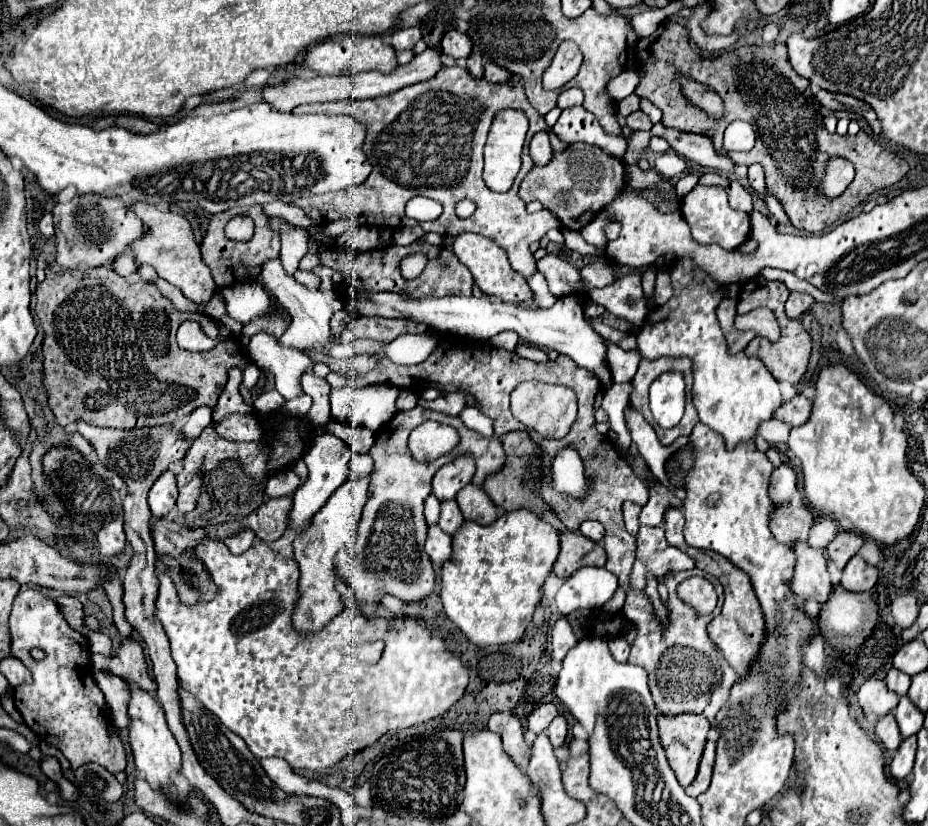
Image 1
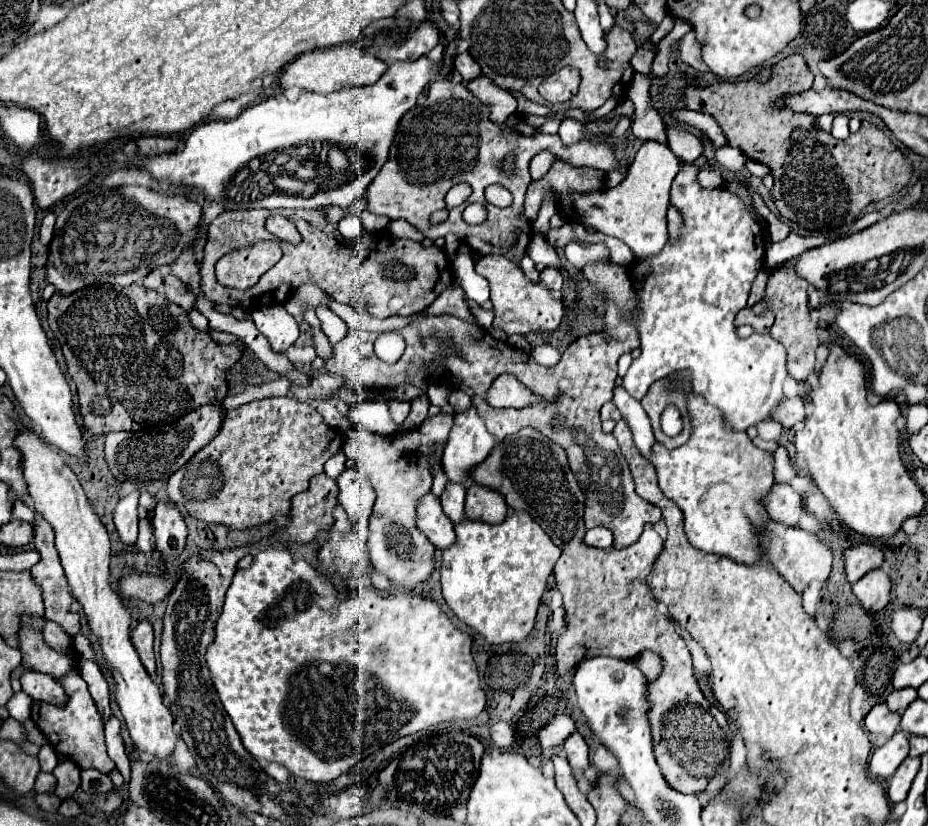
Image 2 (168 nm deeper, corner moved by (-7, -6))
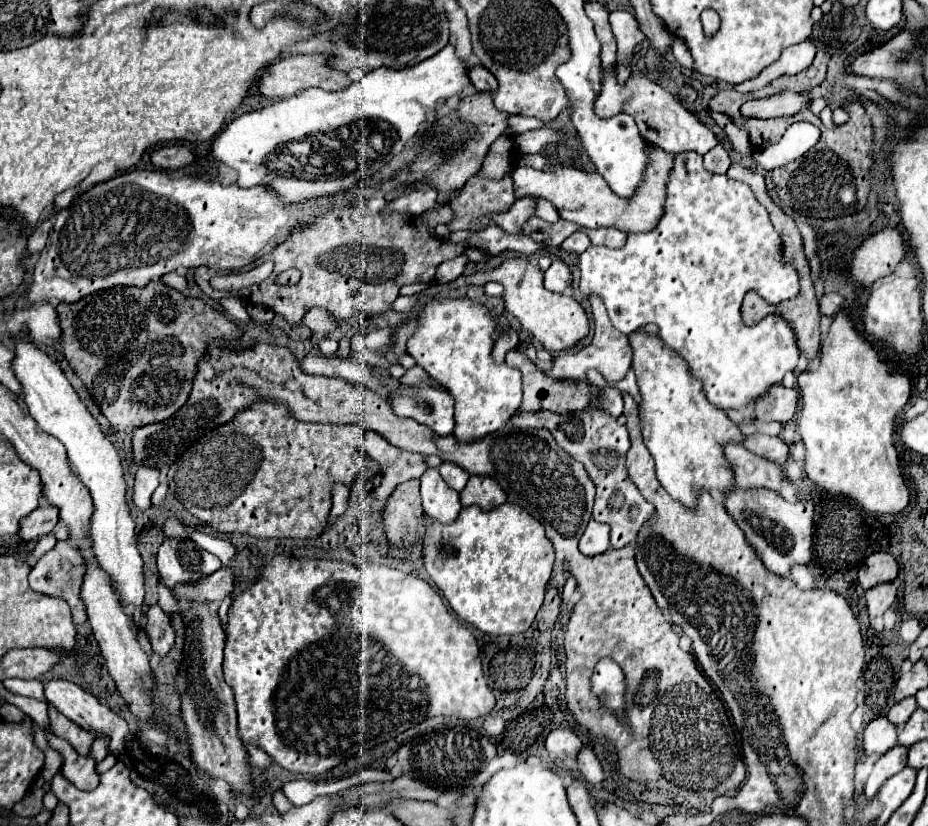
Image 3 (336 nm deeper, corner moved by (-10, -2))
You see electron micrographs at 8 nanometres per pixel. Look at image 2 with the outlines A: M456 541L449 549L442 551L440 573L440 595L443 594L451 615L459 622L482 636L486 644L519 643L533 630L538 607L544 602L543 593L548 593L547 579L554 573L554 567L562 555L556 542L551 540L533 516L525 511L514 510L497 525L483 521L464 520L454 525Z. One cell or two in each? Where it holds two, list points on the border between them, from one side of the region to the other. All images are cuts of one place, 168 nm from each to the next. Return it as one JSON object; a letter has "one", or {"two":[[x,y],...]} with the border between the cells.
{"A":"one"}

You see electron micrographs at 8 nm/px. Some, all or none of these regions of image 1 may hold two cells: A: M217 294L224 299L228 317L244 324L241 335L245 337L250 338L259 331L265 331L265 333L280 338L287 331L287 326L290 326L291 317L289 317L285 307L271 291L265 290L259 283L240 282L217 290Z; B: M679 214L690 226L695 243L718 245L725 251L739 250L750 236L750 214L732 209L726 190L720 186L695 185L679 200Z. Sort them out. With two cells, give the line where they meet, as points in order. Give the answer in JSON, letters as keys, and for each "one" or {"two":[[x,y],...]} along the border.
{"A":{"two":[[267,291],[271,302],[269,310],[262,316],[253,318],[244,324]]},"B":"one"}

